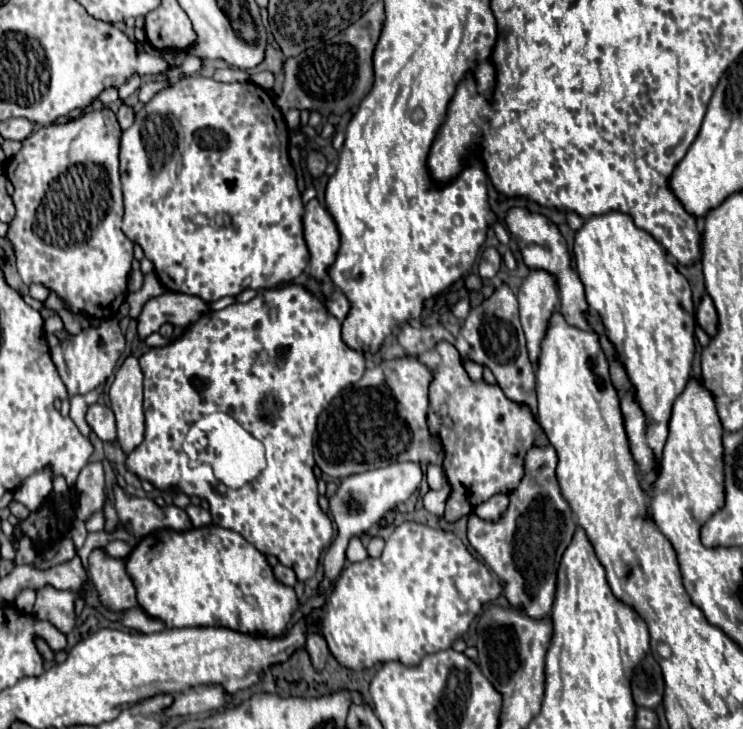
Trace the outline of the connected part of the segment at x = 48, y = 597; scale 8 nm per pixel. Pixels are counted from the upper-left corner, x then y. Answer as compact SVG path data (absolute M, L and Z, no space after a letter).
M42 588L38 590L32 614L38 620L48 620L62 634L68 634L76 622L74 600L76 600L74 592L56 592L56 588Z

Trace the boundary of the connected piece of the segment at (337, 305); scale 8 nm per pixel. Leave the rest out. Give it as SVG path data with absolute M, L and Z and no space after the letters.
M336 290L336 292L328 298L326 308L328 308L328 312L332 312L338 320L344 320L344 318L348 316L348 312L350 312L350 302L348 302L348 298L346 298L340 290Z

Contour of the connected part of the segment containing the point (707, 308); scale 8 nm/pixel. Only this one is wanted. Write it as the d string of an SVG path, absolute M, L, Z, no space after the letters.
M704 296L700 306L698 306L698 314L696 314L696 320L700 324L700 328L708 334L708 336L716 336L718 332L718 314L716 314L716 308L714 308L714 302L710 296Z

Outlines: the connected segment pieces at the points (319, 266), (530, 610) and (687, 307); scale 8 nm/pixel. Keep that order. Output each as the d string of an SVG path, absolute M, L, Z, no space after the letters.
M310 200L306 206L304 238L310 250L310 276L320 282L336 260L340 236L334 218L318 200Z
M534 446L528 450L524 458L524 478L520 480L518 488L514 488L508 498L510 504L506 512L498 520L482 520L474 512L468 514L468 542L470 546L486 560L486 564L492 568L492 572L500 578L504 584L504 594L512 606L522 606L524 612L532 618L542 618L552 610L554 594L556 594L556 572L560 558L568 544L572 542L572 536L576 532L576 522L572 518L572 510L564 496L560 494L560 486L556 482L556 450L548 446Z
M608 212L608 214L602 214L602 216L592 216L592 218L588 218L588 220L582 224L582 228L576 230L576 236L574 236L574 256L576 256L578 276L580 276L580 280L584 282L584 288L586 288L586 300L588 300L588 304L590 304L590 310L594 310L594 312L600 316L600 320L602 320L602 324L604 324L604 328L606 328L606 336L608 336L608 338L612 340L612 344L616 346L618 358L620 358L620 362L624 364L624 368L626 368L626 372L628 372L632 384L636 386L636 400L638 400L638 404L644 408L644 412L646 412L646 416L648 416L648 422L650 422L650 424L648 424L648 432L646 432L646 434L648 434L648 442L650 442L652 450L656 452L656 456L660 456L662 444L664 444L664 440L666 440L666 436L668 436L668 420L670 420L672 404L674 404L674 400L682 394L686 382L690 380L690 366L692 366L692 358L694 358L694 304L692 304L690 286L688 286L686 278L676 270L676 266L668 262L664 248L662 248L648 232L640 230L640 228L634 224L634 220L632 220L628 214L624 214L624 212Z

